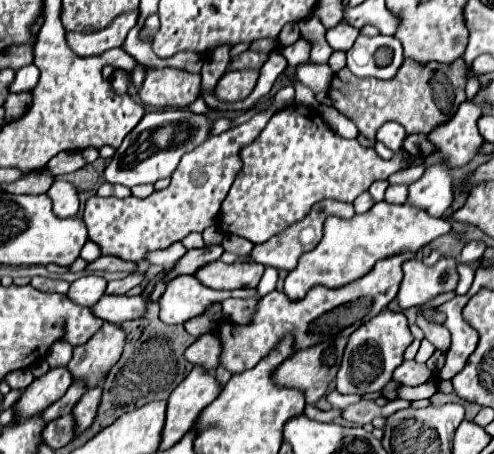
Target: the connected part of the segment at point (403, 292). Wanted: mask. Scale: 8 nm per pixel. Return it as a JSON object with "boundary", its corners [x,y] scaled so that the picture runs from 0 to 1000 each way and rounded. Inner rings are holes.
{"boundary":[[[844,570],[816,579],[816,619],[804,645],[812,681],[852,676],[897,641],[913,641],[925,628],[925,575],[889,570],[877,588],[856,584]]]}

